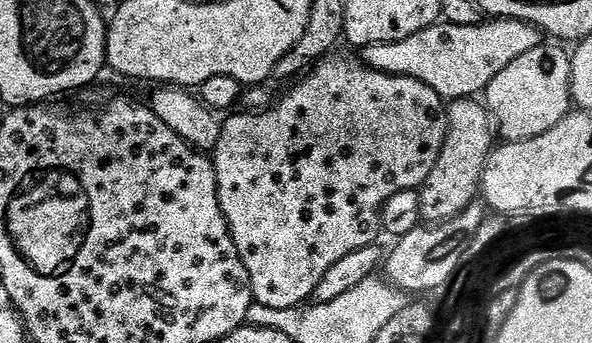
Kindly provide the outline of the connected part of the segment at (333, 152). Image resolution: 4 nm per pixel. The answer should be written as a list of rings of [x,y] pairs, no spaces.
[[[330,54],[324,57],[312,69],[314,72],[310,71],[304,77],[306,80],[286,100],[281,101],[278,106],[276,103],[276,106],[268,112],[240,114],[241,116],[230,115],[228,117],[230,120],[226,119],[222,123],[219,142],[213,147],[211,153],[213,169],[217,175],[217,197],[221,203],[231,238],[239,250],[239,256],[243,258],[243,266],[247,266],[253,299],[262,303],[263,306],[274,307],[275,310],[287,310],[304,305],[312,297],[319,282],[323,282],[323,274],[327,274],[327,270],[331,270],[335,262],[347,258],[347,254],[355,254],[355,250],[363,250],[367,246],[378,243],[377,236],[382,235],[381,207],[395,194],[420,189],[439,158],[447,134],[449,125],[447,104],[439,94],[435,94],[435,90],[431,90],[431,86],[410,76],[388,76],[385,72],[374,72],[364,63],[356,64],[353,60],[344,60],[343,57],[337,55]]]

